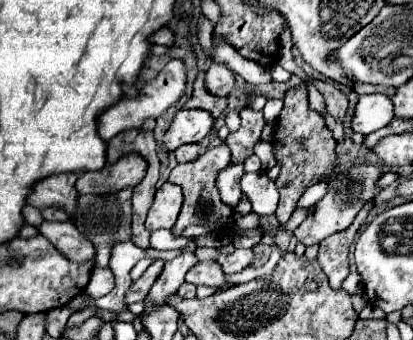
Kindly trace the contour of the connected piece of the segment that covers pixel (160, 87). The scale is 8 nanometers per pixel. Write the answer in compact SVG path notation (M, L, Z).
M169 60L167 66L159 72L157 78L153 78L151 82L147 82L143 86L143 90L139 92L139 98L131 100L127 96L123 96L115 106L111 106L107 112L103 112L99 116L99 134L103 140L111 140L115 134L125 132L125 130L133 130L139 128L145 120L149 118L159 118L167 108L171 108L173 104L179 102L179 98L183 96L187 88L187 72L185 72L185 62L183 60Z

